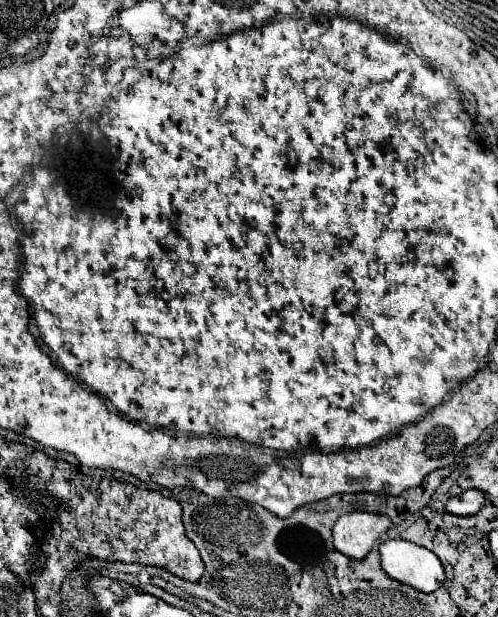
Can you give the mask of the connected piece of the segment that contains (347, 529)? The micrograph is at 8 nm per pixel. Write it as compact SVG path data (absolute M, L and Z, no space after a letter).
M359 511L345 513L333 525L333 545L345 557L363 559L371 551L375 539L379 539L389 527L391 521L385 515Z

